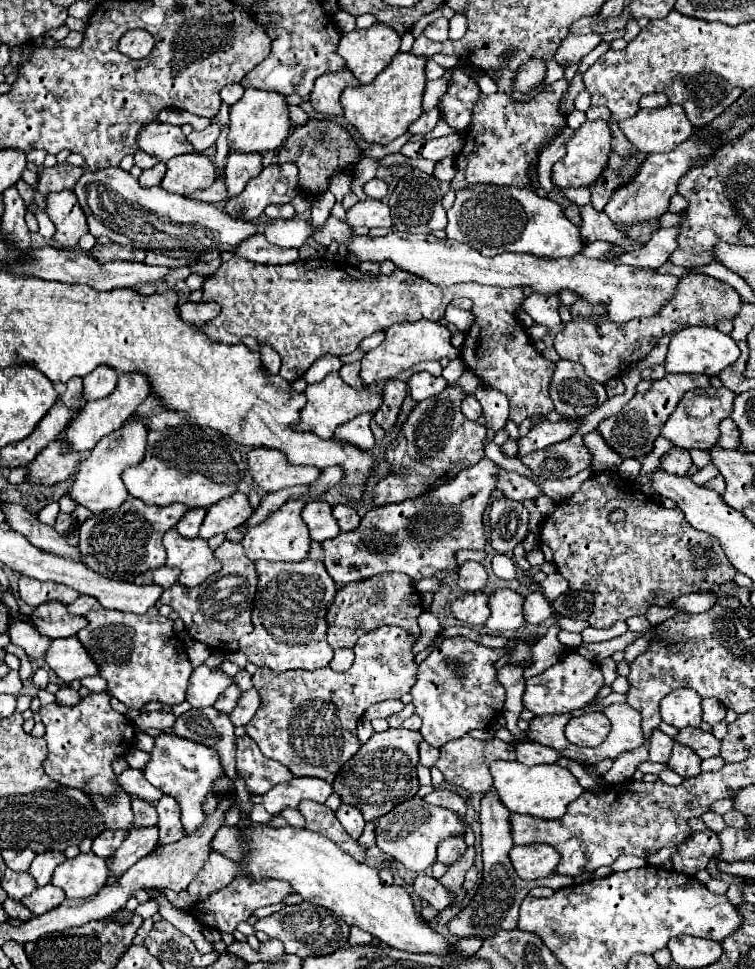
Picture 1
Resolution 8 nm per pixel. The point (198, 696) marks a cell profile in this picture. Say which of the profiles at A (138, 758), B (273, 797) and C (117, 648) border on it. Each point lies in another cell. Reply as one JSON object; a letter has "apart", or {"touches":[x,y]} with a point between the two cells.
{"A":"apart","B":"apart","C":{"touches":[187,685]}}

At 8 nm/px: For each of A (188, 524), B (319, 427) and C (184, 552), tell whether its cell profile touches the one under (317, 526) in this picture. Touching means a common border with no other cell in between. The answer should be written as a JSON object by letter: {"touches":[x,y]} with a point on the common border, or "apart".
{"A":"apart","B":"apart","C":"apart"}

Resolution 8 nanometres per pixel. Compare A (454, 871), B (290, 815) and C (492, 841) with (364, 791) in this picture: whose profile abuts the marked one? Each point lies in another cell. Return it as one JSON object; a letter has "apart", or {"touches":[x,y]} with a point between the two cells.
{"A":"apart","B":"apart","C":"apart"}

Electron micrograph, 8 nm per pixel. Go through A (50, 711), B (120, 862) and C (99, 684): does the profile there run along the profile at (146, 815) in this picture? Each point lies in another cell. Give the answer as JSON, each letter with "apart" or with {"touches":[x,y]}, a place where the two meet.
{"A":{"touches":[132,812]},"B":{"touches":[144,827]},"C":"apart"}

